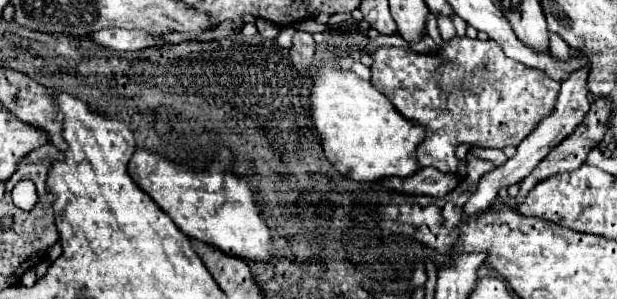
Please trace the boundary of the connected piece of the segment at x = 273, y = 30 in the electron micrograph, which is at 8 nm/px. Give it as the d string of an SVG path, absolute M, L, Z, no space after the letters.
M257 18L255 24L259 34L265 38L276 39L280 32L279 26L263 18Z

